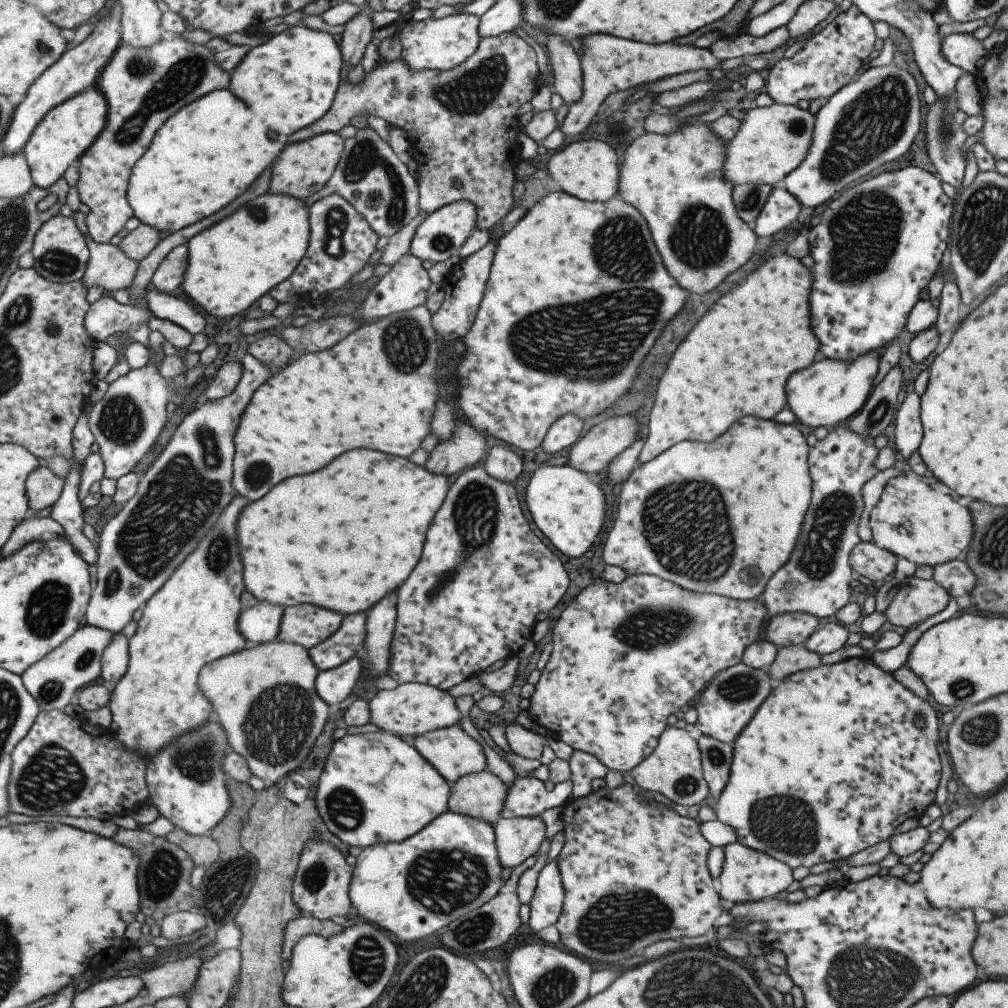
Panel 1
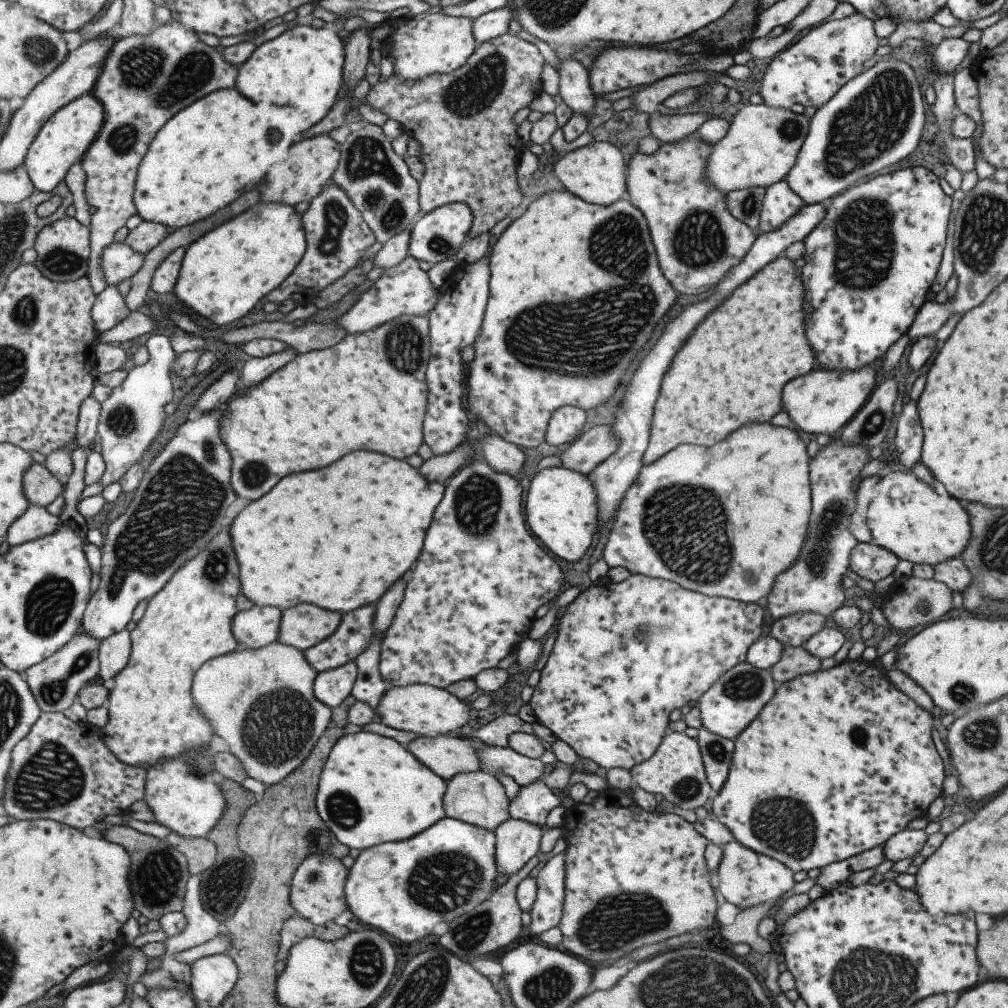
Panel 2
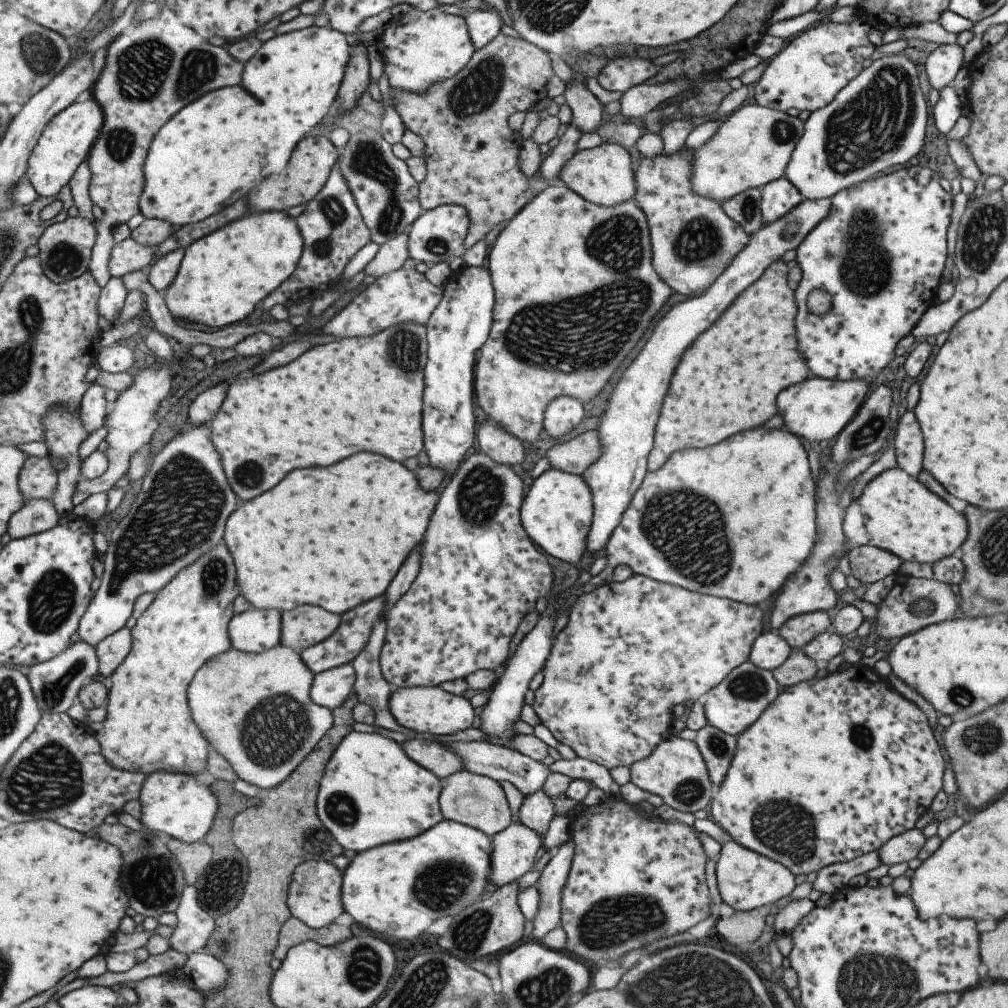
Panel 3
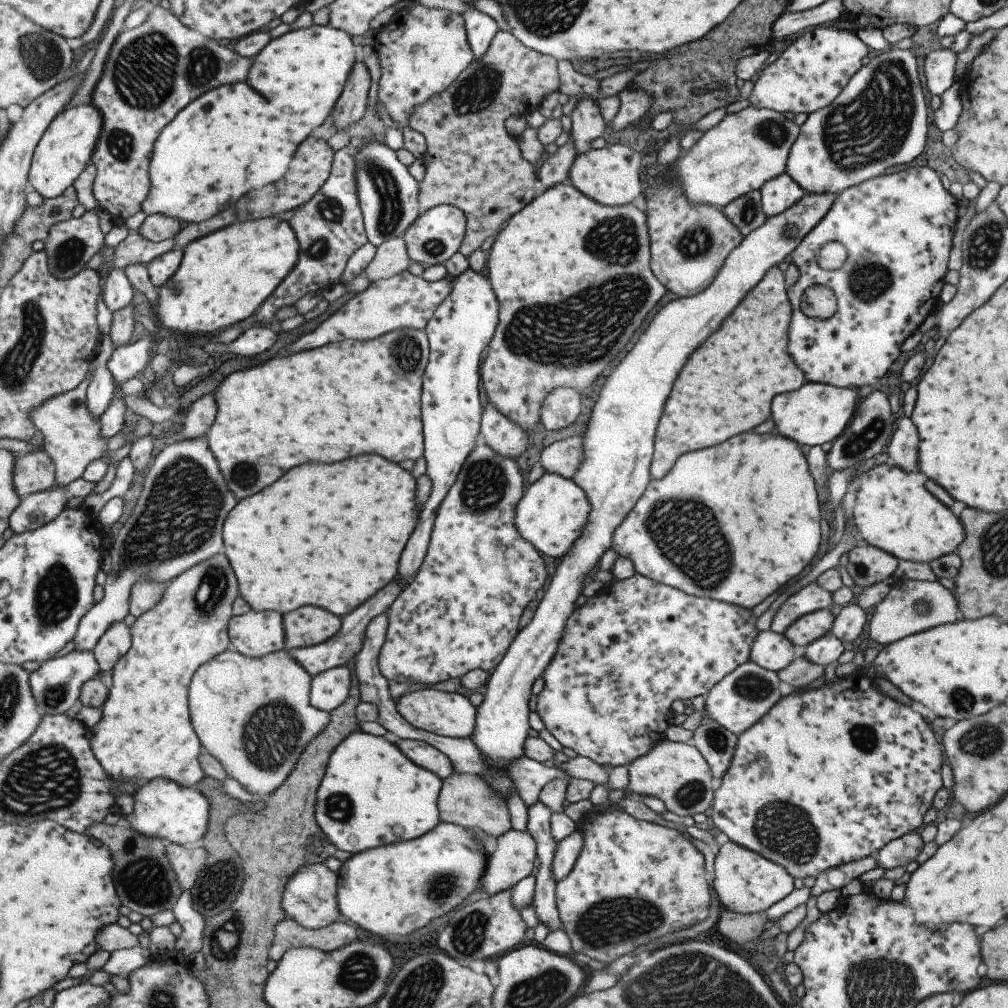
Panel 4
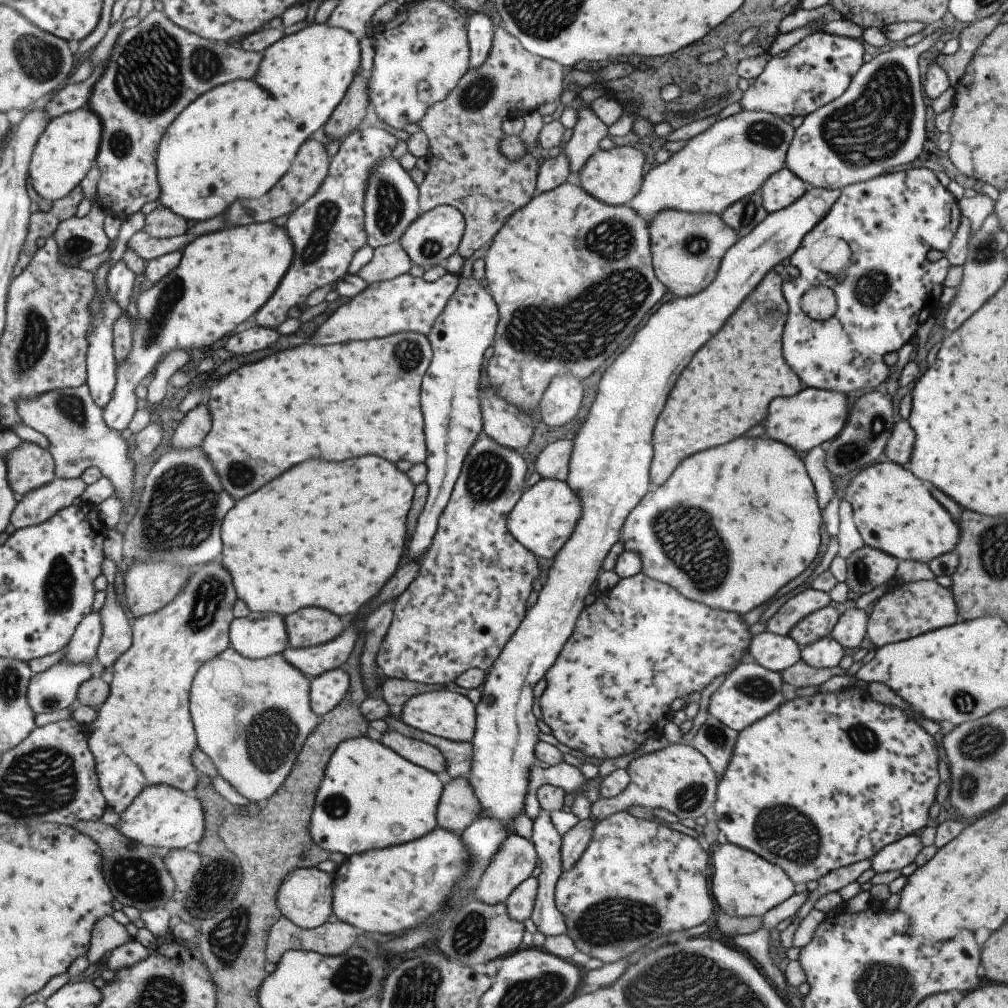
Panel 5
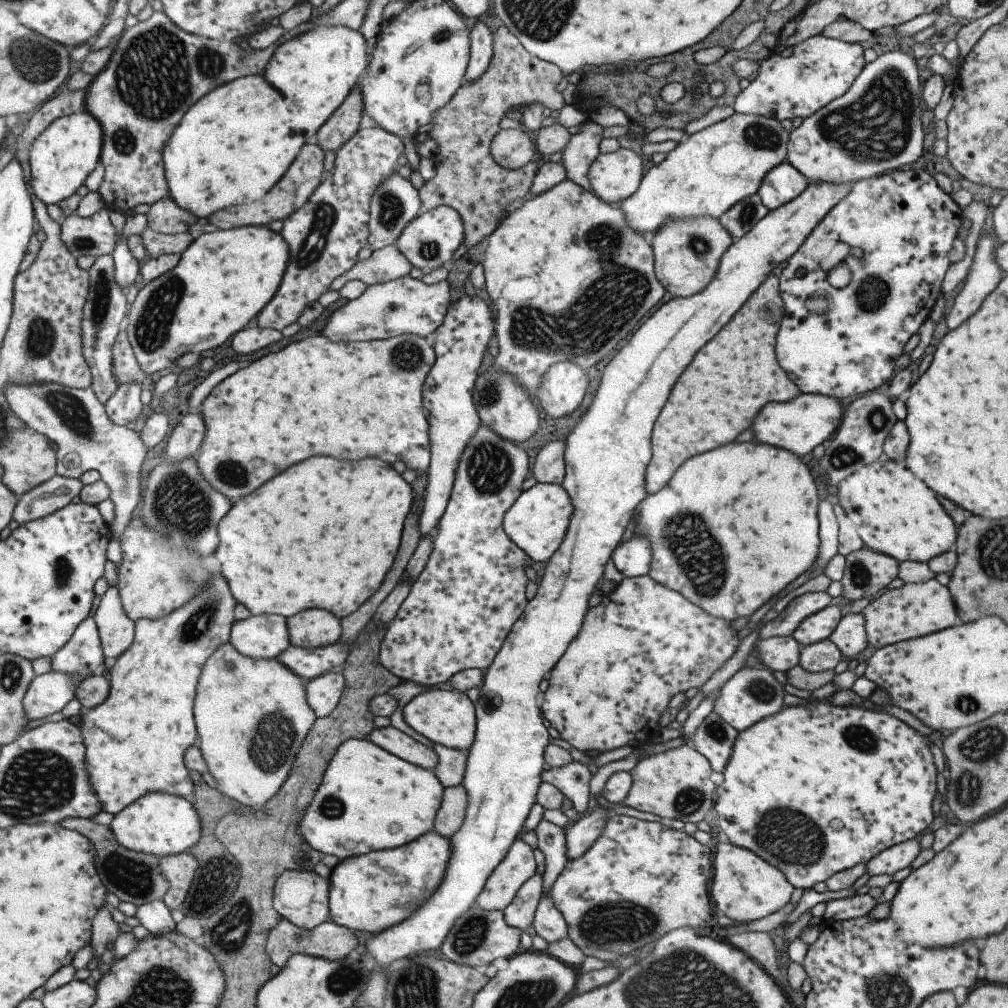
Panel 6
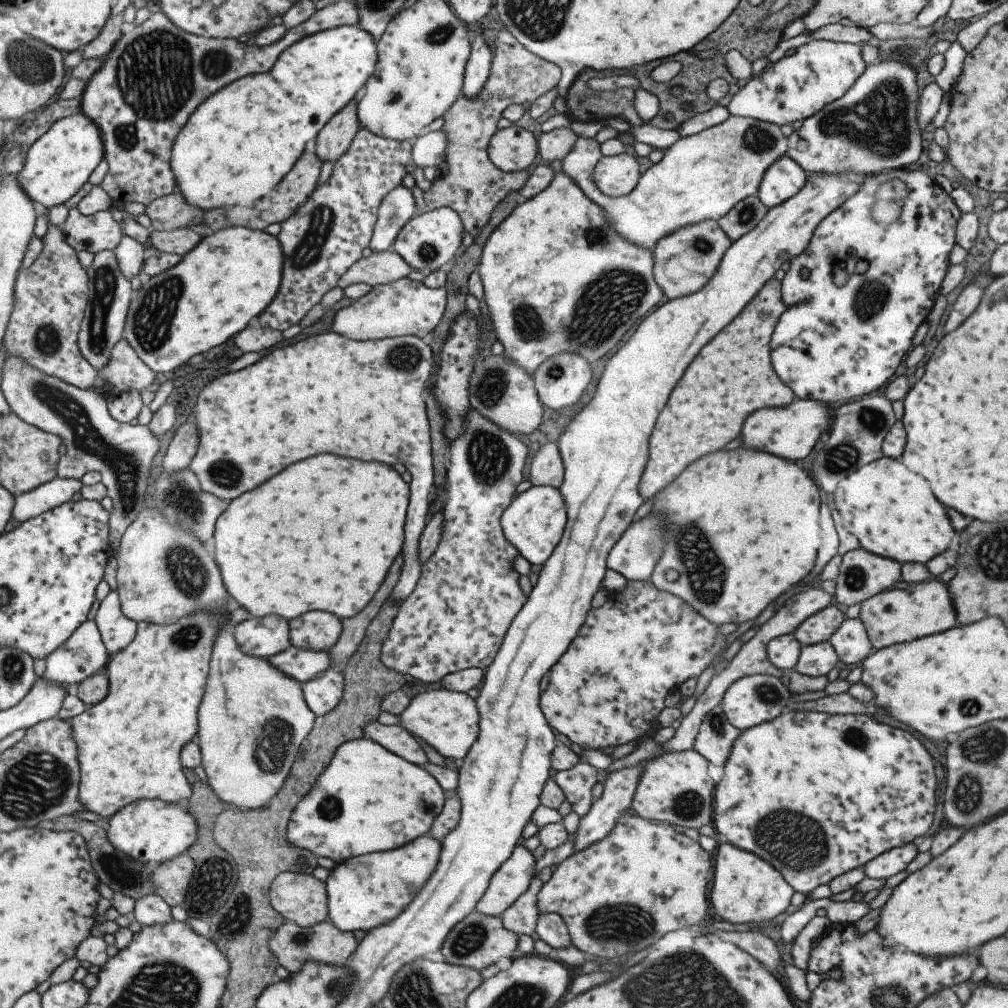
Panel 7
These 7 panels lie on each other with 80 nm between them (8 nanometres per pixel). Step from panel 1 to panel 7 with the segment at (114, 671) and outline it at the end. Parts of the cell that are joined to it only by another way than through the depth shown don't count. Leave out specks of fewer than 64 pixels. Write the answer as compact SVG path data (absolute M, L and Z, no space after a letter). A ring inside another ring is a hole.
M117 590L111 591L101 602L97 626L111 657L125 650L135 640L138 631L138 622L125 616Z

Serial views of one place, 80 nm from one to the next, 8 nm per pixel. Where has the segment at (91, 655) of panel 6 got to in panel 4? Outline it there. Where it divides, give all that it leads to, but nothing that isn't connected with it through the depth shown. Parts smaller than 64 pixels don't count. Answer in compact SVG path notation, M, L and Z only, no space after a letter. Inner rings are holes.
M207 436L172 441L162 445L145 474L137 506L132 509L129 518L113 538L113 544L109 550L112 566L108 572L106 583L103 585L104 595L82 618L78 633L74 638L75 648L93 651L103 635L113 625L122 623L127 618L127 614L131 612L129 598L140 579L143 581L150 579L155 583L169 583L200 562L206 561L216 554L225 553L224 526L227 517L238 504L239 500L230 489L218 458L212 452Z

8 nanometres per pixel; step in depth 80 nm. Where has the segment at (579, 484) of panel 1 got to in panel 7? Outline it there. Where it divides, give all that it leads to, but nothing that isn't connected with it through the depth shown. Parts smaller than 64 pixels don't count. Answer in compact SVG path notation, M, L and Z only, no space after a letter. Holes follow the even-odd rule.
M531 485L515 495L501 513L502 533L529 564L543 564L561 538L566 523L566 508L561 493L549 485Z

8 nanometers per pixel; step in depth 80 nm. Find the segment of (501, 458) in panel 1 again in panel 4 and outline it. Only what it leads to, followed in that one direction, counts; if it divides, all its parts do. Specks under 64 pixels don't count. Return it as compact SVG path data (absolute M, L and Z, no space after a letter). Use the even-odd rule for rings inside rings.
M487 401L480 416L478 434L484 443L502 457L517 460L527 448L527 432L505 418Z

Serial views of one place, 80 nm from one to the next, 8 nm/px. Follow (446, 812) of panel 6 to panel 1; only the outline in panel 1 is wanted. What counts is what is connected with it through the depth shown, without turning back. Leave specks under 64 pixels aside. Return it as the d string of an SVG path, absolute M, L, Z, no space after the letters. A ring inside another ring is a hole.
M486 768L458 778L450 796L451 811L483 819L493 826L500 818L499 811L508 789L503 781Z

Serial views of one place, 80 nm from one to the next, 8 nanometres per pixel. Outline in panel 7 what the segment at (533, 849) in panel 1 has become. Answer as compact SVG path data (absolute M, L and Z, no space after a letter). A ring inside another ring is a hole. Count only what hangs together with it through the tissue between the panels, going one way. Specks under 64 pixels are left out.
M522 844L515 845L509 858L491 875L485 892L476 902L475 911L499 917L525 892L531 877L536 874L535 861Z

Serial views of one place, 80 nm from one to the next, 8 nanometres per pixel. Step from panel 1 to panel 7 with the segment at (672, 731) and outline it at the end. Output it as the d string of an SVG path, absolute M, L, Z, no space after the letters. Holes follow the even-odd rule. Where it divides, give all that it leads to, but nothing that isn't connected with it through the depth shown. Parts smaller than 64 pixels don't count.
M695 749L661 753L642 762L630 808L638 817L670 825L697 829L712 820L712 794L715 784L707 775L707 760Z

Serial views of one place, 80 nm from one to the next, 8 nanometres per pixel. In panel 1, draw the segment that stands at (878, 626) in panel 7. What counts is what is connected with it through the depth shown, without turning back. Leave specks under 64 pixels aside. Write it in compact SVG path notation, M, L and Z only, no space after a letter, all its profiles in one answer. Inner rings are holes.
M909 577L883 614L892 628L904 631L937 614L947 606L950 596L932 578Z

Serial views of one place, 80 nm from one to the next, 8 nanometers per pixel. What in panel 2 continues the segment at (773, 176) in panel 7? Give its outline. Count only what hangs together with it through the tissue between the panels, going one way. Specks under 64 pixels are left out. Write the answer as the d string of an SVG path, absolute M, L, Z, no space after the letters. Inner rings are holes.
M784 180L769 185L760 206L759 233L774 231L804 205Z

